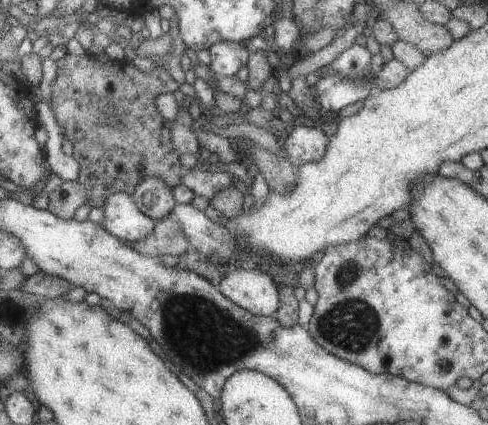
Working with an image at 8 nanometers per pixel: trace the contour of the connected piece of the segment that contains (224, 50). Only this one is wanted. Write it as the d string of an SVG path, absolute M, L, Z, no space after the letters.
M218 42L209 47L210 71L219 76L235 76L248 61L247 49L240 42Z

